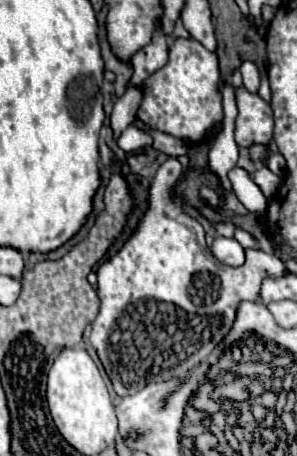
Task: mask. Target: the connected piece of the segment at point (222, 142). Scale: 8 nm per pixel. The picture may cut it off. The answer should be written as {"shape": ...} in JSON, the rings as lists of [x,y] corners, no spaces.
{"shape":[[[222,83],[222,97],[224,97],[224,123],[222,123],[222,131],[218,133],[214,145],[210,147],[210,153],[208,153],[208,165],[210,169],[226,183],[228,187],[228,179],[226,179],[226,173],[236,167],[236,161],[238,161],[238,145],[234,141],[234,119],[236,119],[236,101],[234,101],[234,87],[232,83]]]}

